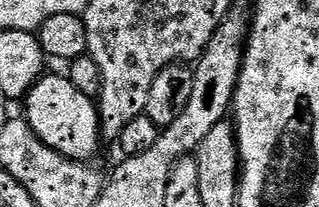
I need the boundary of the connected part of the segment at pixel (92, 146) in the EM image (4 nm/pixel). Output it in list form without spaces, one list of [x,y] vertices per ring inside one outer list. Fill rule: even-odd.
[[[67,76],[41,77],[35,87],[28,92],[26,104],[28,104],[28,114],[26,114],[28,125],[34,131],[34,135],[38,135],[42,143],[46,143],[46,147],[58,151],[64,157],[69,157],[71,161],[88,163],[93,160],[91,157],[99,151],[100,141],[102,142],[102,113],[101,110],[100,113],[96,110],[97,102],[93,98],[82,95],[82,91],[78,91],[78,87],[74,87],[74,83],[70,83]]]

